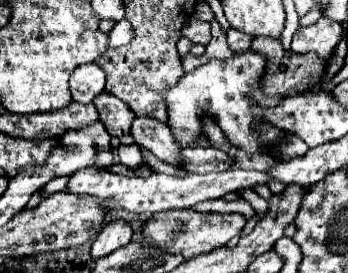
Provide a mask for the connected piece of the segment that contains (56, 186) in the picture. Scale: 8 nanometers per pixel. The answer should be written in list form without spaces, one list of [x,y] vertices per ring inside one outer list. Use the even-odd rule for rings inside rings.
[[[64,176],[51,180],[42,189],[42,198],[45,199],[55,192],[65,191],[69,179],[69,176]]]

